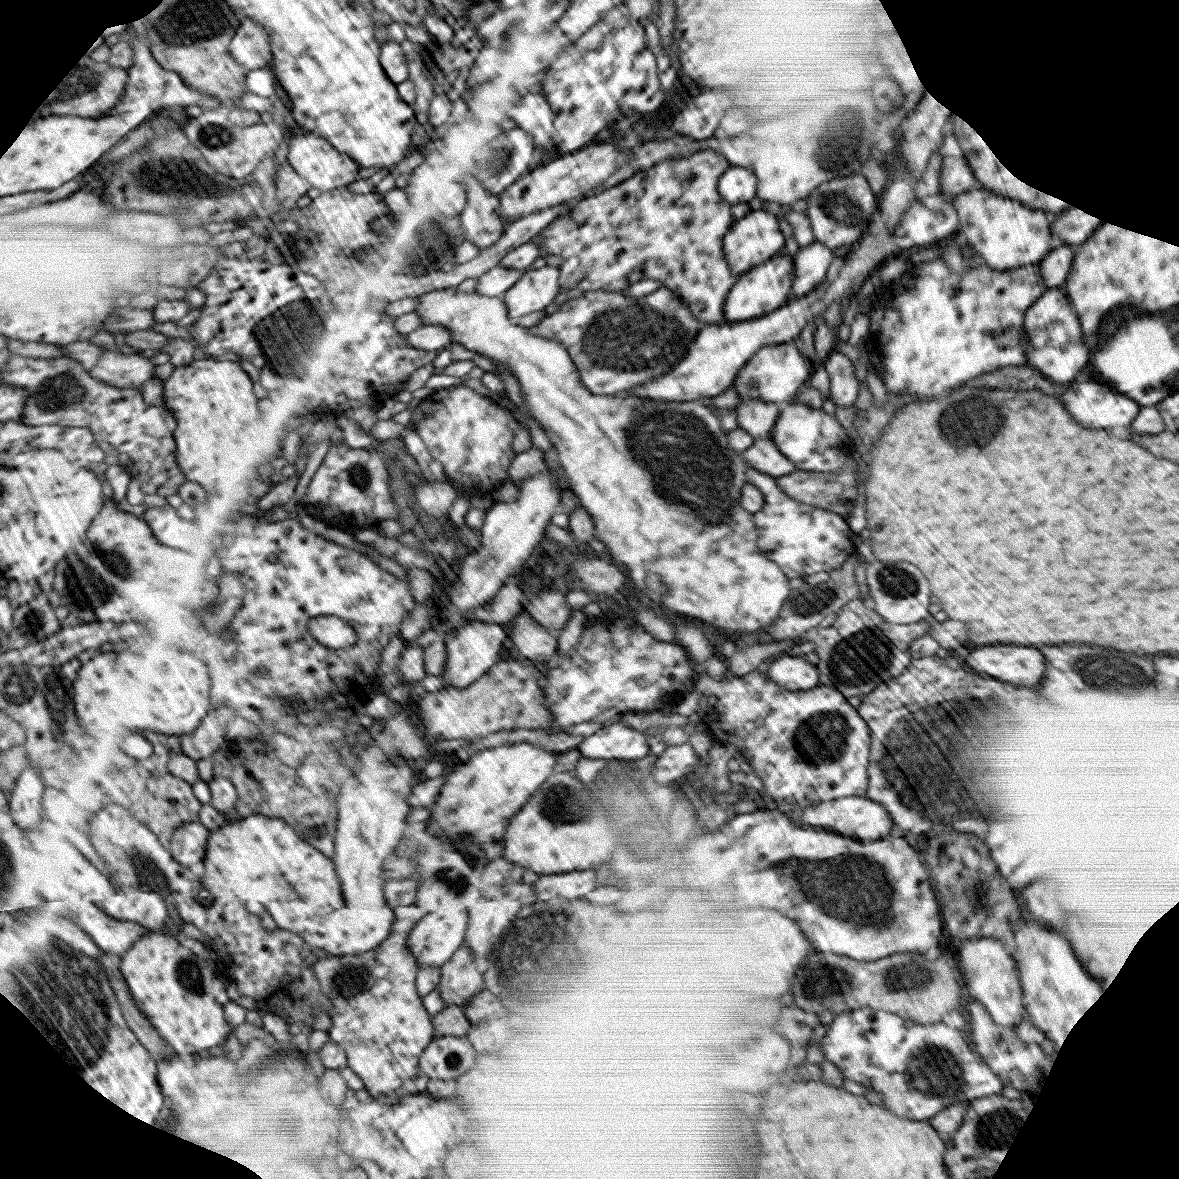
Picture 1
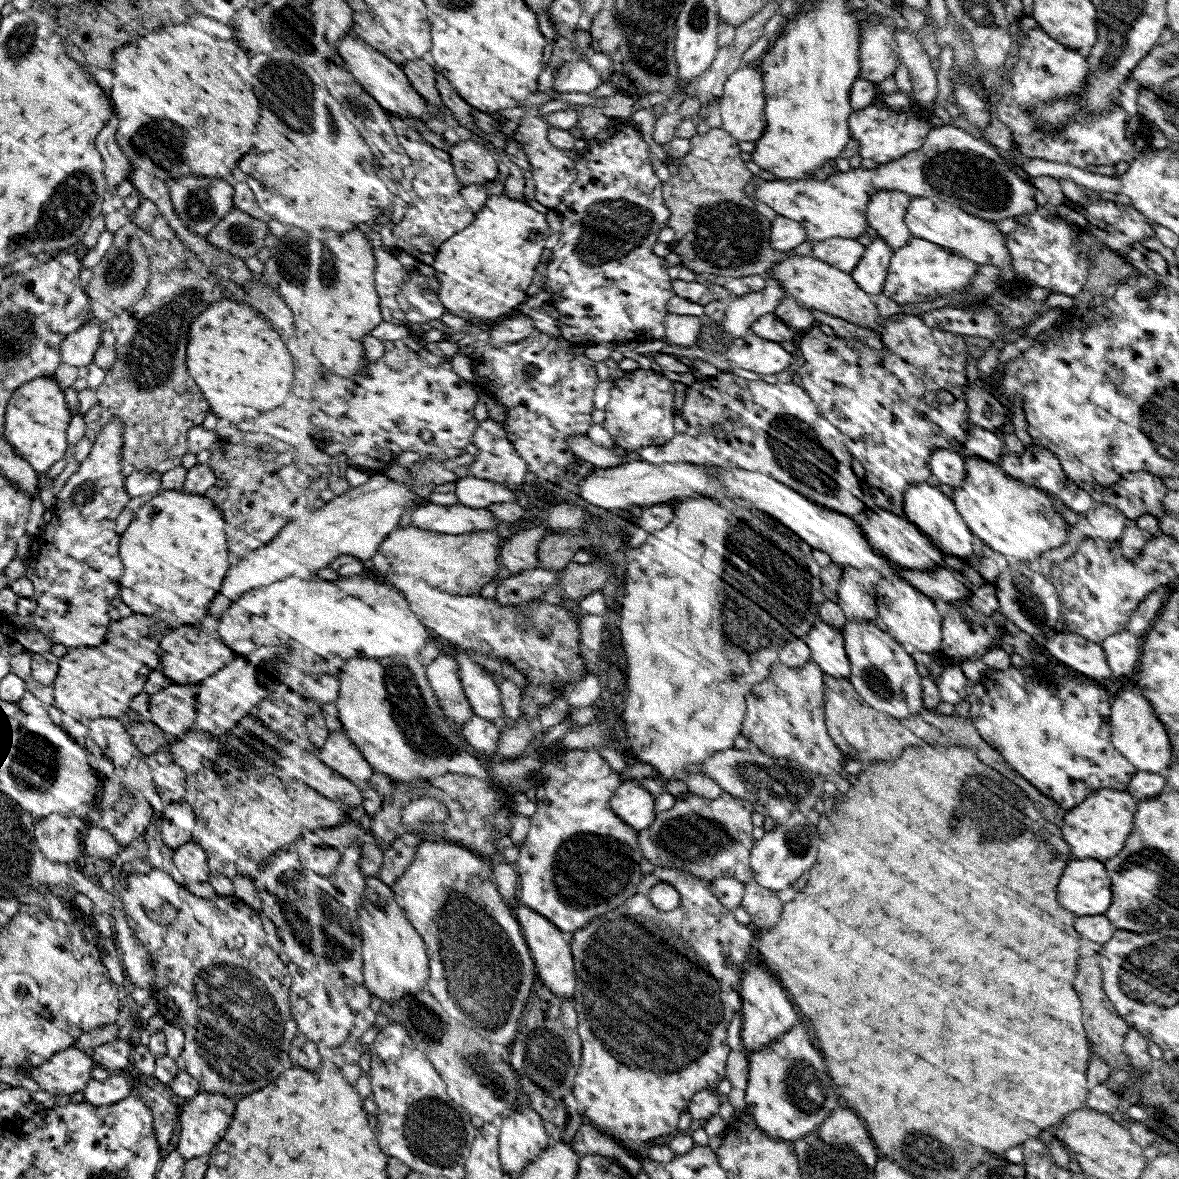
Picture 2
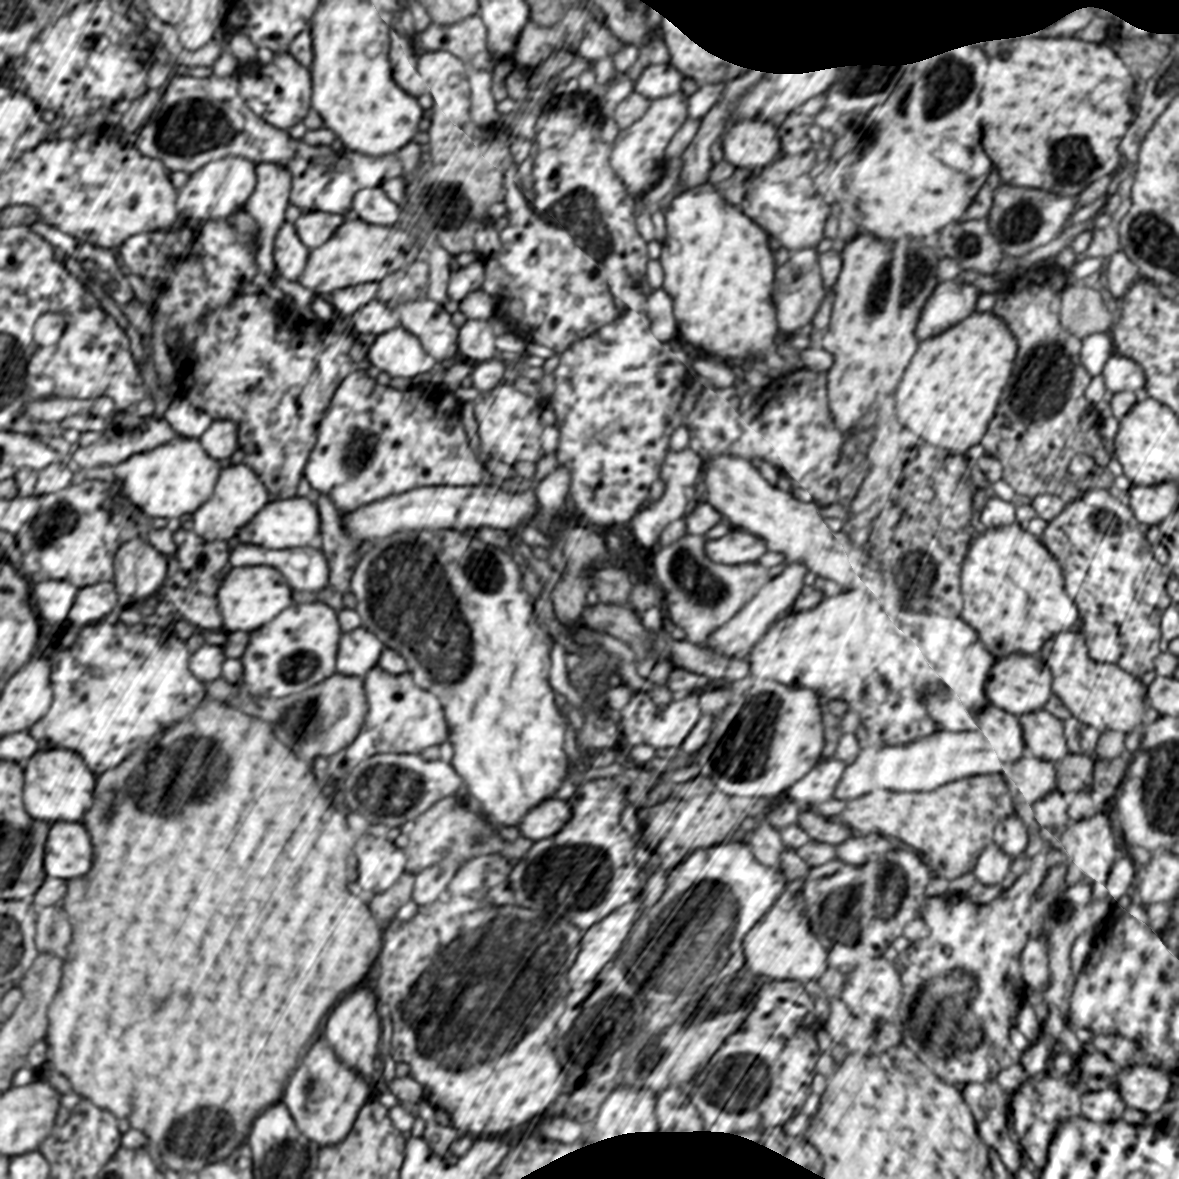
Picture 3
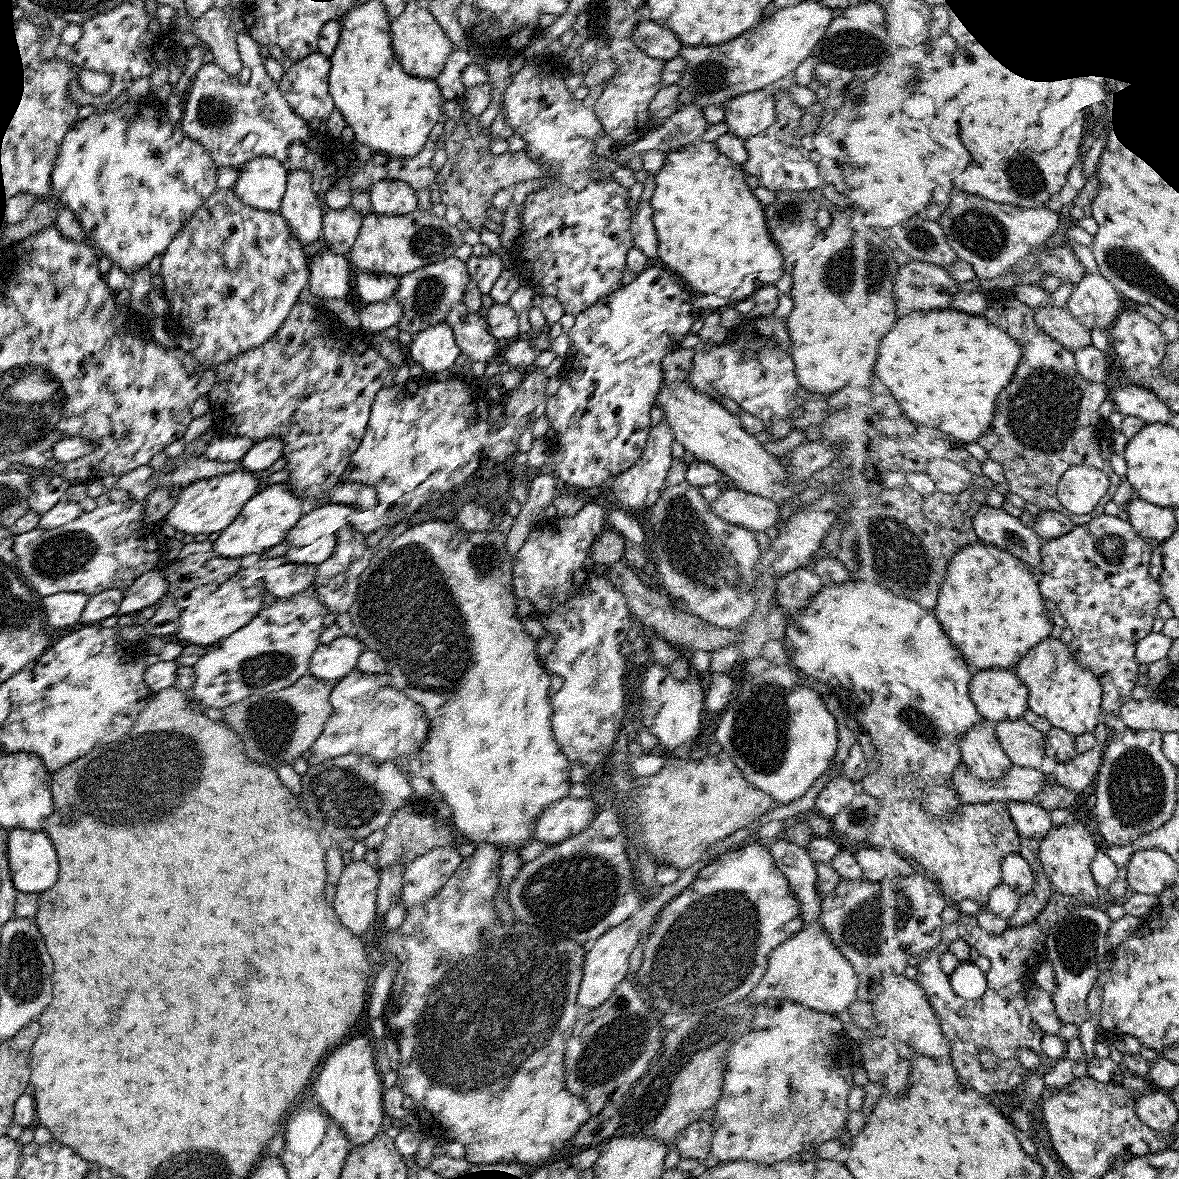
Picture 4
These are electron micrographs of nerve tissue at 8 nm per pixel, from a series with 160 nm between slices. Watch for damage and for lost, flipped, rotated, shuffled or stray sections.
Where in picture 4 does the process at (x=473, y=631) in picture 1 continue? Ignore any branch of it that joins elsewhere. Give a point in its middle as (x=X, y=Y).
(x=748, y=511)

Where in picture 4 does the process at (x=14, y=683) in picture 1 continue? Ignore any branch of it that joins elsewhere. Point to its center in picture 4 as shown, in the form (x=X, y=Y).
(x=1051, y=421)

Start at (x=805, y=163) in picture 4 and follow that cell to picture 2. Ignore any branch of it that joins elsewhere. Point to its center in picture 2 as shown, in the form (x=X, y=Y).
(x=441, y=214)

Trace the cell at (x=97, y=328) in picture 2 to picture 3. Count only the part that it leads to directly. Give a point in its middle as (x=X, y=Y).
(x=1121, y=376)

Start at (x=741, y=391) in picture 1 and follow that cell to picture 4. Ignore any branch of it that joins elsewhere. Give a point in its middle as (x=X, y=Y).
(x=213, y=612)

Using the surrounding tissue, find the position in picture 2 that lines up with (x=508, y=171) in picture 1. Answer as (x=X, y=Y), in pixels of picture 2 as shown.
(x=832, y=258)

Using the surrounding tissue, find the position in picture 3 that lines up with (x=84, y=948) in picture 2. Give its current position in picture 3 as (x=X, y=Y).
(x=1113, y=954)

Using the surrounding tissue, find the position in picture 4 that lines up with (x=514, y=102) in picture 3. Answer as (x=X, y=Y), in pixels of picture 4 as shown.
(x=493, y=58)

